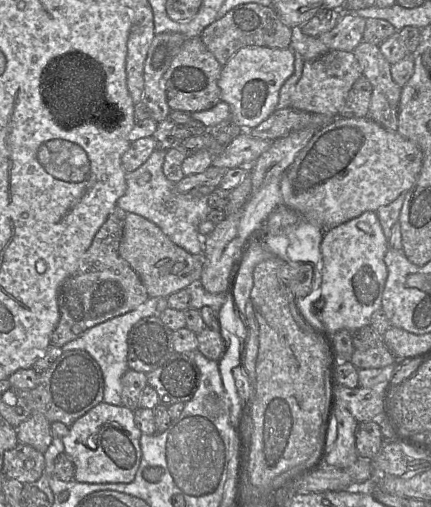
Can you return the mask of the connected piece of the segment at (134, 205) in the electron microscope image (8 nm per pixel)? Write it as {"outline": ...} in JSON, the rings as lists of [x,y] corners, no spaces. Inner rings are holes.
{"outline":[[[155,149],[148,160],[138,169],[126,173],[127,190],[117,201],[117,206],[127,213],[140,215],[156,224],[169,239],[192,255],[205,253],[205,237],[199,233],[199,225],[207,219],[212,210],[208,205],[208,196],[194,197],[191,193],[179,193],[175,184],[163,172],[167,150]],[[144,173],[150,173],[150,179],[139,184],[138,179]]]}

